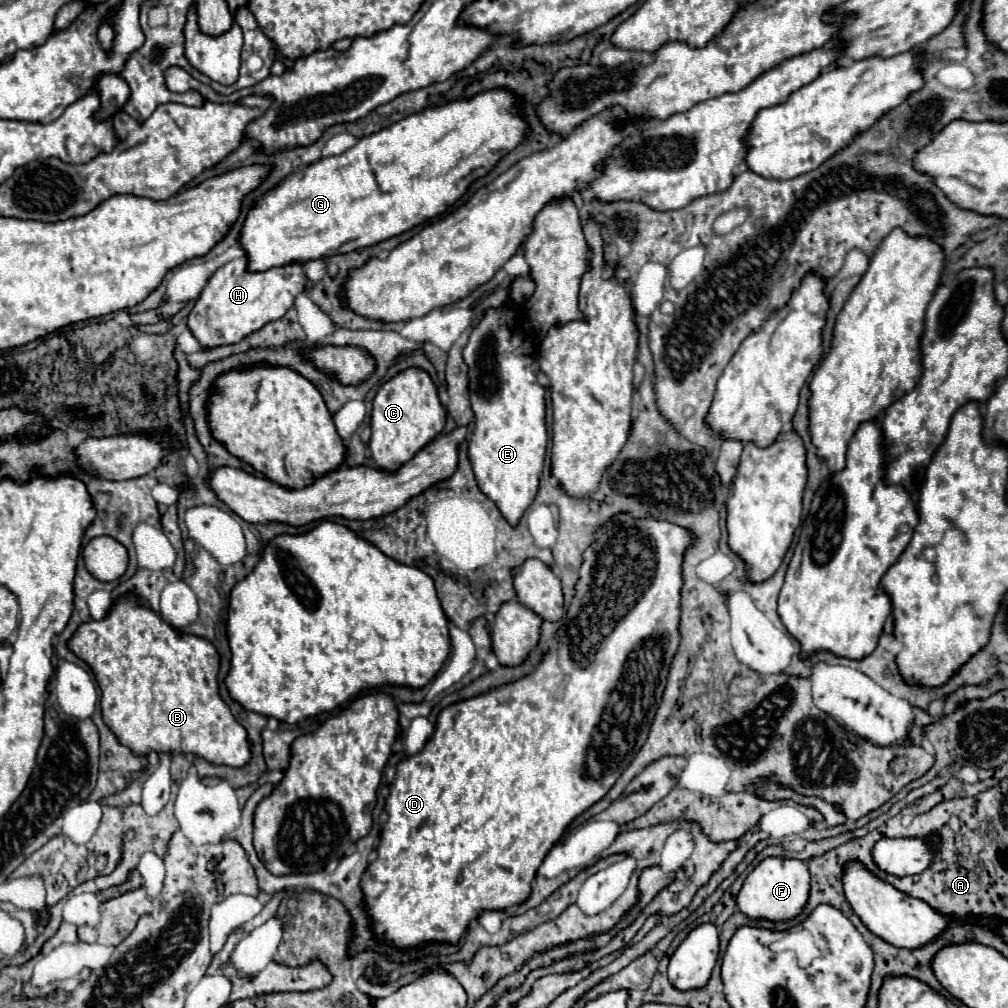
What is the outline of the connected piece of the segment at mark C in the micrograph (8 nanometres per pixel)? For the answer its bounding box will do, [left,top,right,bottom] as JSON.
[371,368,447,470]

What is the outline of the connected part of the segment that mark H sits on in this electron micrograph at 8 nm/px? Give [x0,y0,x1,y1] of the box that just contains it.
[189,256,305,348]

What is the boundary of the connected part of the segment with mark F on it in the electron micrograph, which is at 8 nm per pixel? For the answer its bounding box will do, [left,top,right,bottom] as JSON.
[737,858,809,920]

